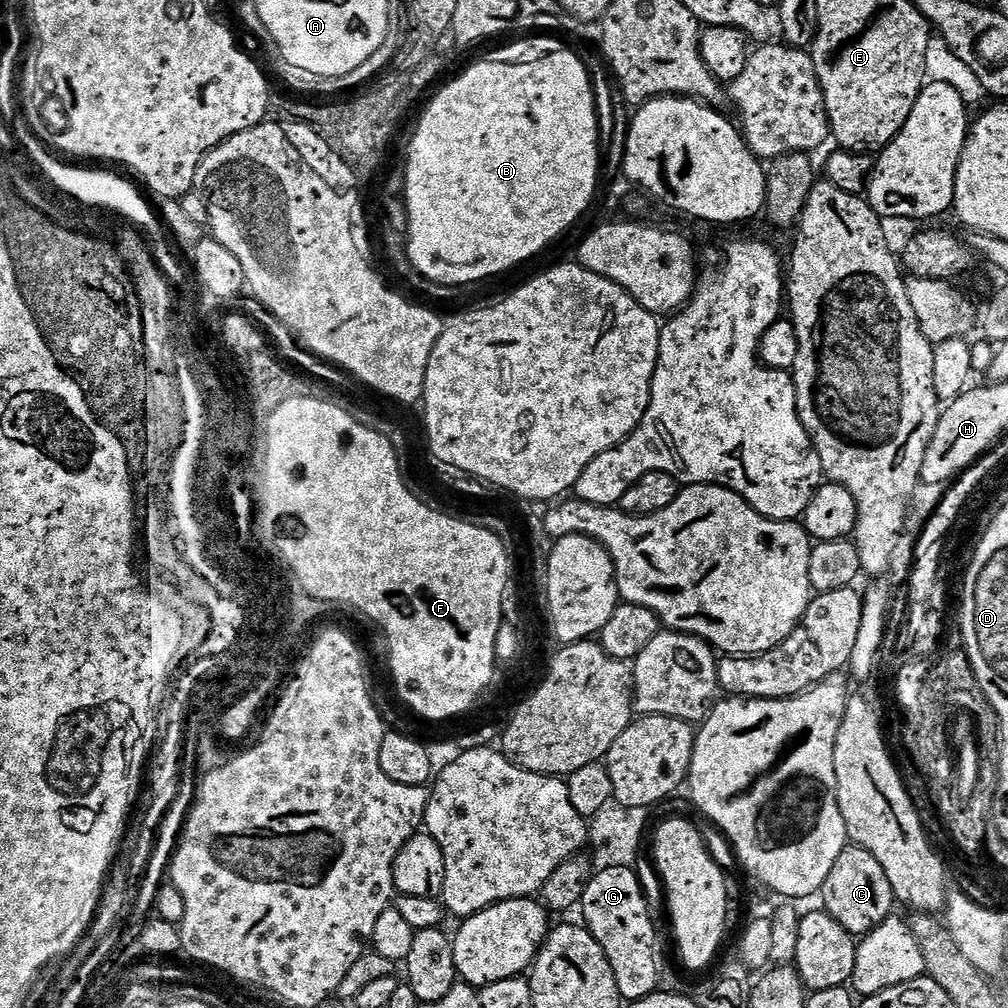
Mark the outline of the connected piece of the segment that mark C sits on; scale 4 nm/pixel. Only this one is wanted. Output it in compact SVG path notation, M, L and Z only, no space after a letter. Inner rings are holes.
M855 846L845 848L840 855L830 878L824 883L823 891L828 892L827 913L855 938L867 936L884 920L889 919L893 915L892 904L897 903L890 878L886 878L886 870L878 866L878 858L874 858L874 854L865 848Z

